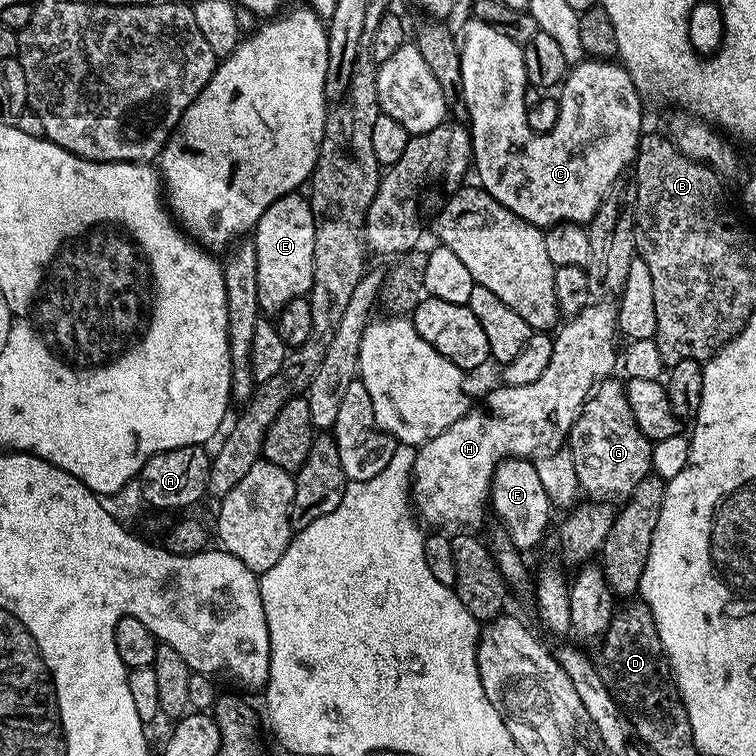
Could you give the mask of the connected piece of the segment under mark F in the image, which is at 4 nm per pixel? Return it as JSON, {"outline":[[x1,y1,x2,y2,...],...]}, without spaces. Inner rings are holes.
{"outline":[[509,458,497,466,492,479,490,508,496,511,508,531,507,539,518,550,536,548,543,542,544,531,548,528,548,515,554,512,554,505,538,478,538,470,528,458]]}

